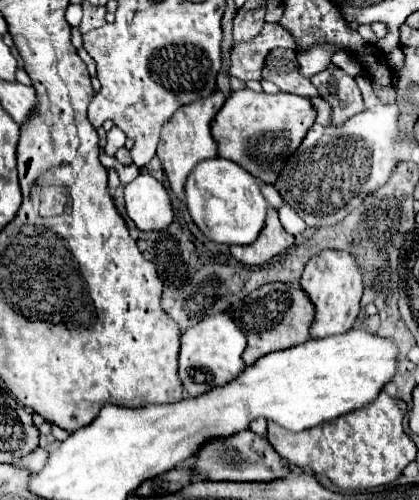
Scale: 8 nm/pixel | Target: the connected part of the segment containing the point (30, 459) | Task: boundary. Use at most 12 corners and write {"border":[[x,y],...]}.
{"border":[[37,448],[19,466],[39,472],[49,454],[47,448]]}

